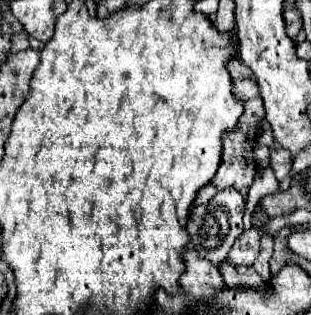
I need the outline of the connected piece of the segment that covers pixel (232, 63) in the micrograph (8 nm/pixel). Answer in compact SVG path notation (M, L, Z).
M238 55L230 57L230 61L226 63L226 69L228 69L228 73L230 73L232 79L250 79L252 77L252 71L242 65L242 61L240 61Z

